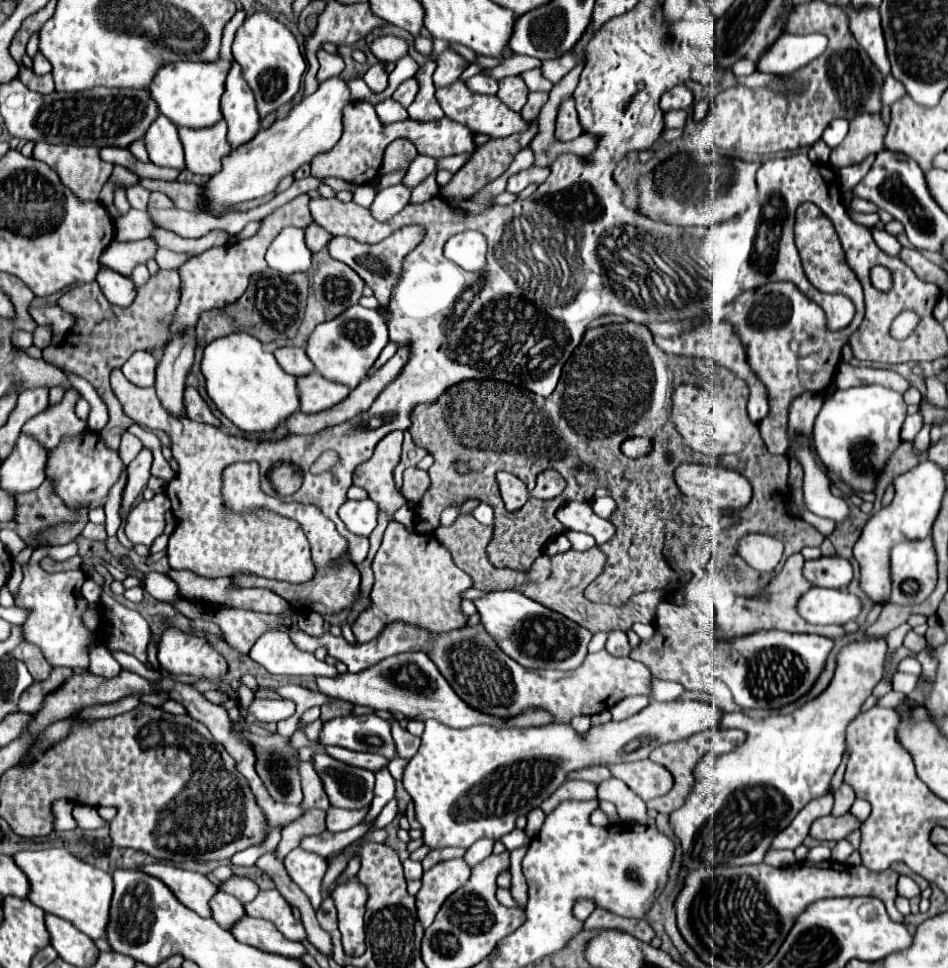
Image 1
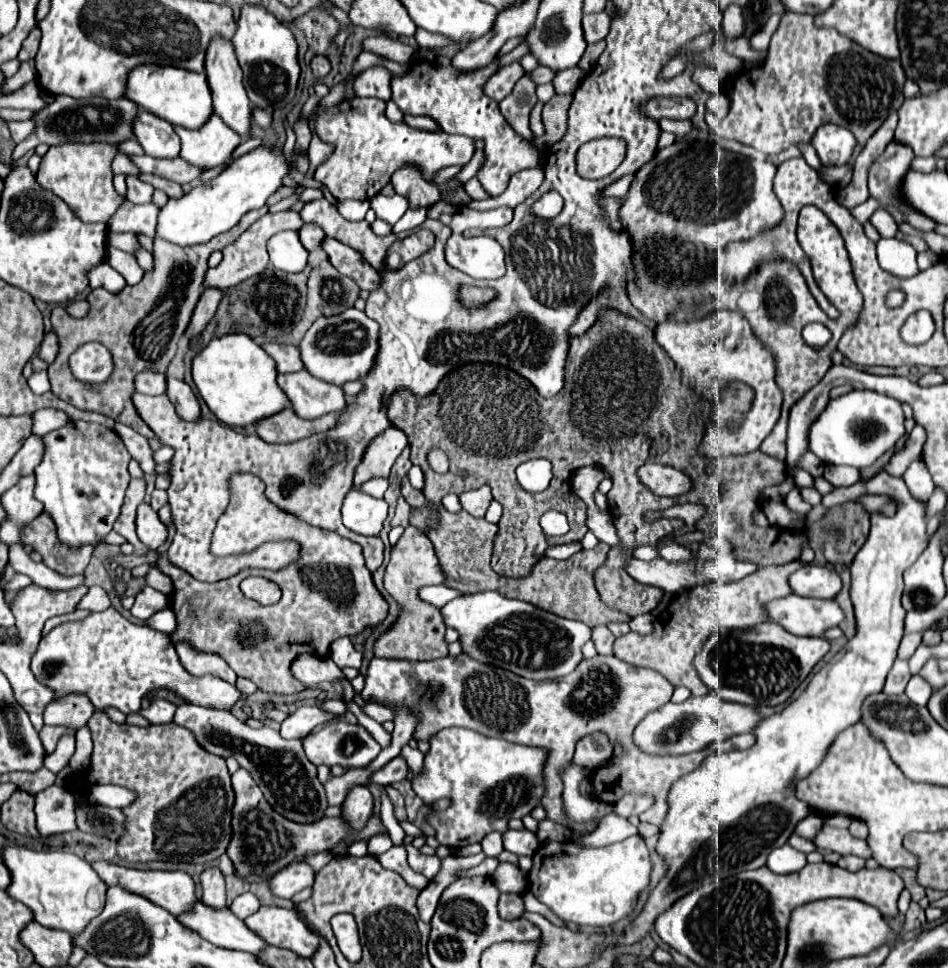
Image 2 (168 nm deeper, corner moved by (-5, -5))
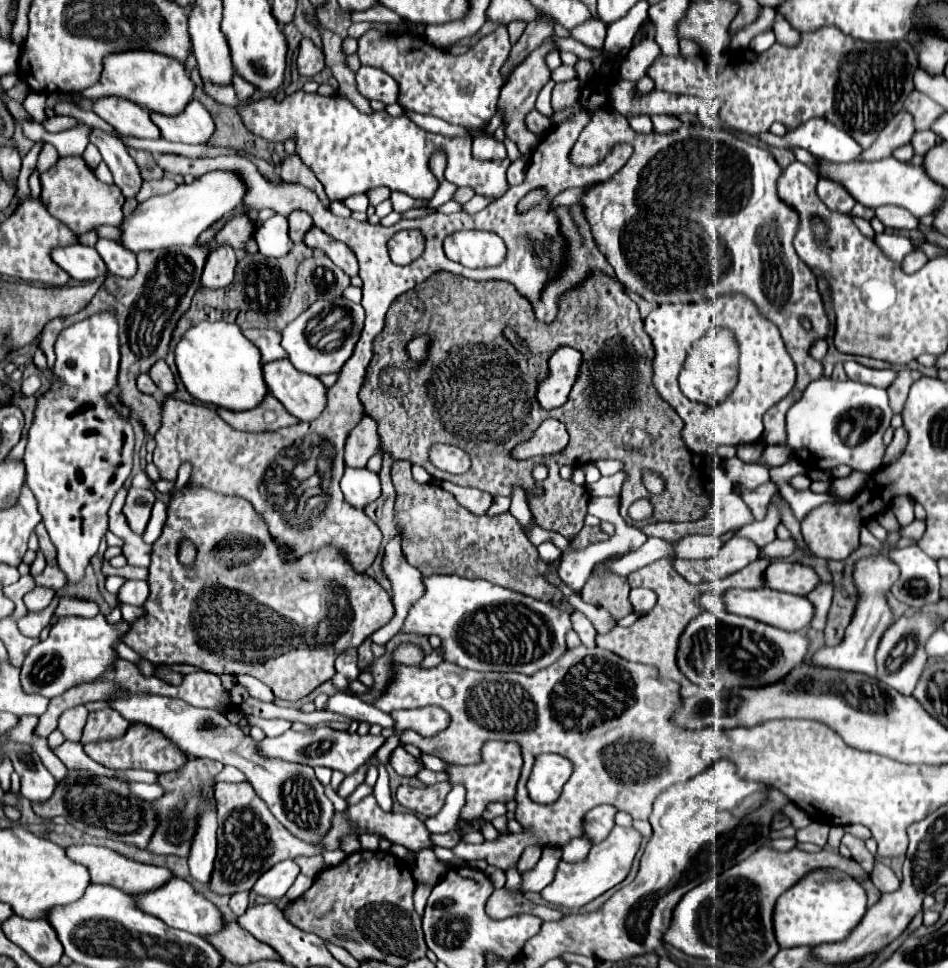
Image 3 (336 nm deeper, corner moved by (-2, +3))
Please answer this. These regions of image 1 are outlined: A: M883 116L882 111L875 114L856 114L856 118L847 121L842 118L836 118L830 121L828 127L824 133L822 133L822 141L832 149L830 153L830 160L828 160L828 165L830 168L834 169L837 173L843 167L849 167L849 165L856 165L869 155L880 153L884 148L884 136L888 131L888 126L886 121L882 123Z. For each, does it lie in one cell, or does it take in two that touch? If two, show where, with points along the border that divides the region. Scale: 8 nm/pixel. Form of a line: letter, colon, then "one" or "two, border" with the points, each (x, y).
A: two, border (849, 121), (845, 137), (832, 149)

